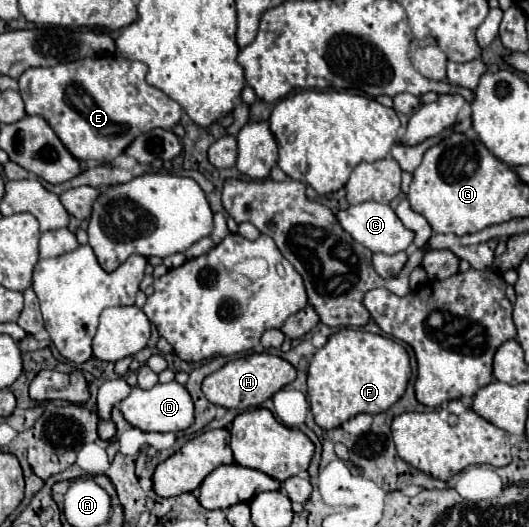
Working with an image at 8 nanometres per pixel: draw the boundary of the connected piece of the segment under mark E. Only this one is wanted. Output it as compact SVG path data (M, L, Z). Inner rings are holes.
M91 57L59 63L55 67L31 67L21 73L17 79L19 93L25 103L27 115L41 115L65 143L65 147L79 159L79 161L113 161L123 149L143 131L151 131L155 127L171 129L181 119L181 107L173 99L169 99L163 91L155 87L147 87L145 81L147 65L141 61L129 61L125 57Z

